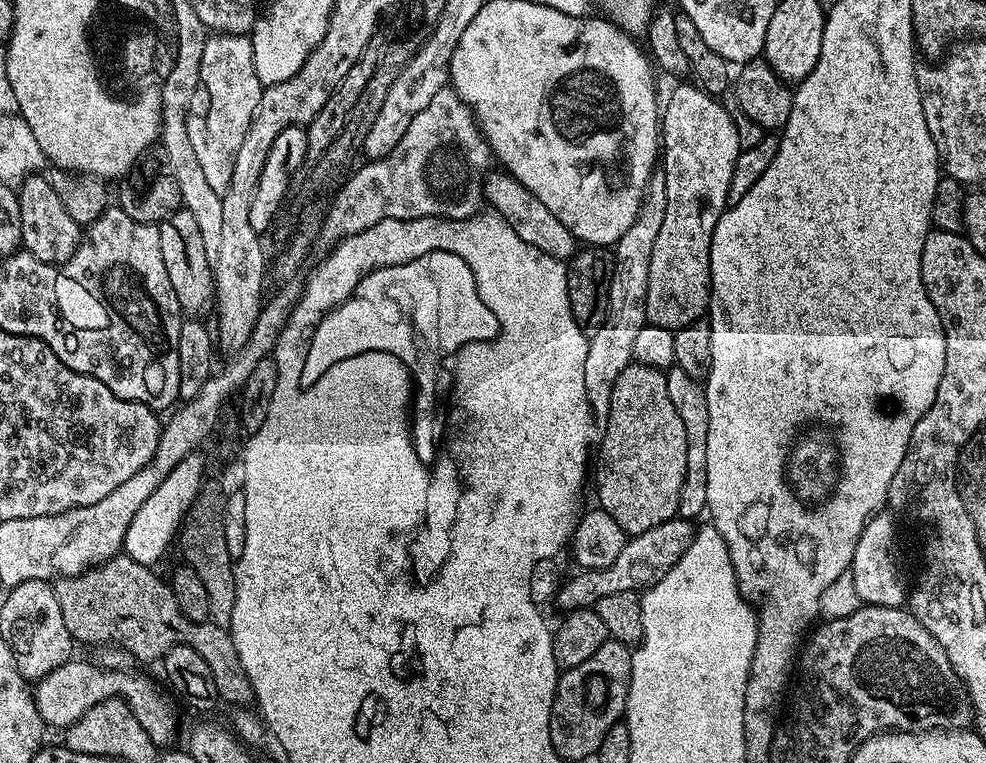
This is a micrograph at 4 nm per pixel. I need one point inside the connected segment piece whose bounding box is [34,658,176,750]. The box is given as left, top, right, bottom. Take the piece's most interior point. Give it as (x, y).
(62, 696)

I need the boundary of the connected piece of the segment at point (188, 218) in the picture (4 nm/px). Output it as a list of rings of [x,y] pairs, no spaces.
[[[181,210],[160,221],[158,227],[162,238],[162,262],[166,262],[166,274],[170,274],[170,286],[174,286],[174,294],[178,297],[181,313],[188,318],[208,318],[217,307],[216,280],[213,261],[208,259],[206,245],[202,242],[202,234],[198,231],[198,221],[194,219],[194,214]]]

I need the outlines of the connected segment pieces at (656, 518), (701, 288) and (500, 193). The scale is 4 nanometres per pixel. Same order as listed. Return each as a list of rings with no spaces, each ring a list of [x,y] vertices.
[[[635,362],[628,364],[622,374],[618,374],[618,382],[614,382],[614,394],[610,394],[610,410],[608,418],[603,425],[604,437],[599,437],[598,448],[600,444],[600,465],[596,468],[596,496],[599,507],[603,508],[618,526],[629,537],[642,534],[646,530],[654,530],[654,526],[662,526],[662,522],[675,520],[678,516],[678,498],[682,498],[682,482],[686,482],[686,426],[682,426],[682,418],[678,418],[678,410],[674,402],[670,402],[670,393],[666,390],[666,375],[661,369],[642,366]]]
[[[680,82],[662,104],[662,175],[666,194],[666,218],[662,218],[662,230],[654,238],[654,250],[650,254],[650,278],[646,290],[646,321],[663,328],[685,328],[701,319],[708,311],[708,299],[712,297],[710,278],[710,238],[718,218],[729,207],[728,191],[734,174],[734,162],[742,151],[738,142],[738,130],[726,114],[723,103],[705,92],[695,83]]]
[[[489,171],[484,178],[483,199],[486,201],[487,207],[489,204],[493,208],[491,211],[495,215],[501,216],[514,230],[514,234],[518,234],[518,238],[522,238],[522,242],[563,262],[571,261],[572,257],[576,255],[578,251],[576,235],[570,230],[566,230],[566,226],[562,226],[562,222],[558,222],[558,218],[554,218],[554,214],[550,214],[550,210],[546,210],[546,206],[542,202],[538,202],[538,198],[534,198],[534,194],[530,194],[530,190],[526,190],[526,186],[522,186],[522,182],[515,180],[509,172]]]

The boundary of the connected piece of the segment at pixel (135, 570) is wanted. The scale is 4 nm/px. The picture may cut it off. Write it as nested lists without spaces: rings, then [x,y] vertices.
[[[117,554],[111,556],[104,564],[97,564],[95,568],[88,568],[82,574],[77,576],[62,576],[59,577],[52,584],[54,594],[58,598],[58,606],[62,609],[62,619],[66,622],[66,630],[70,630],[73,641],[79,642],[80,640],[84,644],[100,644],[96,646],[107,646],[110,648],[119,648],[122,652],[127,652],[129,657],[133,661],[136,660],[156,660],[156,662],[163,661],[164,655],[168,653],[174,646],[190,646],[194,650],[198,650],[198,654],[202,654],[202,658],[206,658],[206,666],[210,666],[210,670],[216,675],[216,696],[219,699],[224,699],[228,704],[236,704],[232,706],[248,706],[253,703],[254,697],[252,694],[252,687],[250,682],[246,678],[246,674],[242,670],[242,662],[238,662],[238,650],[234,650],[234,642],[232,641],[231,631],[227,628],[217,628],[215,624],[211,622],[205,622],[199,624],[198,622],[190,622],[190,618],[186,618],[186,614],[182,614],[182,610],[178,610],[178,602],[174,602],[174,594],[171,587],[167,583],[164,584],[154,574],[155,571],[151,567],[146,565],[140,565],[134,561],[133,558],[126,556],[125,554]]]

